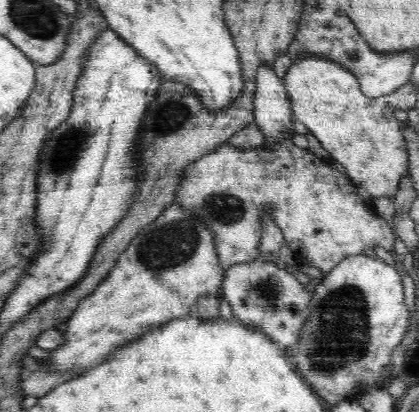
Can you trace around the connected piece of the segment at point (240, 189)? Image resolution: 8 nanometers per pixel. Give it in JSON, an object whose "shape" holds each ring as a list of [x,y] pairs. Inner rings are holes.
{"shape":[[[291,138],[277,142],[273,148],[266,145],[241,149],[221,144],[213,153],[203,156],[185,167],[172,203],[178,204],[213,233],[217,258],[221,268],[228,269],[235,264],[251,262],[260,256],[259,242],[263,234],[262,216],[275,210],[275,222],[282,231],[284,242],[299,252],[309,265],[324,273],[341,262],[345,257],[361,255],[369,247],[382,246],[394,251],[396,231],[387,225],[383,217],[374,210],[372,196],[357,188],[346,173],[331,167],[331,162],[317,158],[308,149],[294,145]]]}

